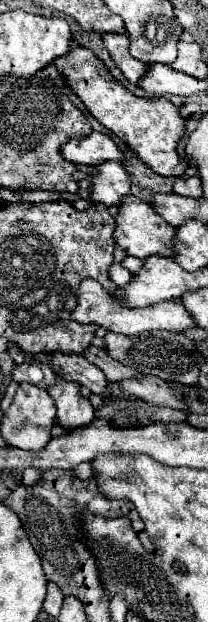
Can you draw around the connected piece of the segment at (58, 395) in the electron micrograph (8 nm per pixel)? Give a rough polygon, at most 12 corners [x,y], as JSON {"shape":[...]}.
{"shape":[[56,375],[48,393],[56,423],[72,431],[94,421],[80,383]]}

